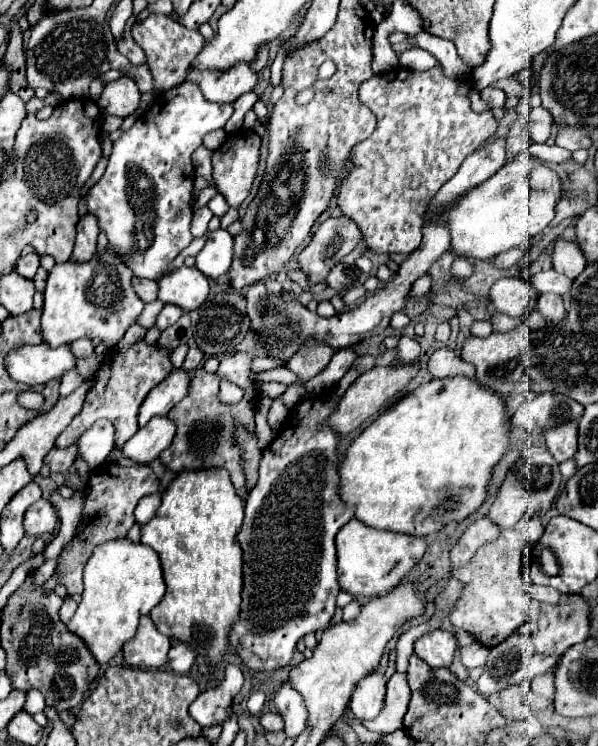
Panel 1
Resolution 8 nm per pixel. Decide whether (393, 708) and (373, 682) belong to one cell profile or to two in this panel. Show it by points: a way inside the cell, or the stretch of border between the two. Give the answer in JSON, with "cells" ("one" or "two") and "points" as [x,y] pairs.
{"cells":"two","points":[[363,723],[365,720],[372,720],[381,711],[381,708],[383,707],[385,701],[386,685],[388,680]]}

